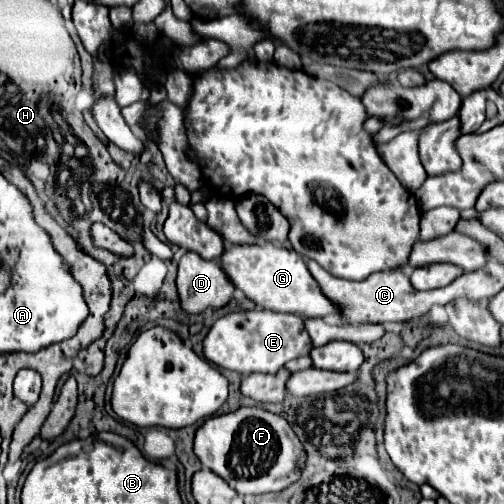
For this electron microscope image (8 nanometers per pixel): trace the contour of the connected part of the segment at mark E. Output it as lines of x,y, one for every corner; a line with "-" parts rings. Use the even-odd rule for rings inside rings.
238,310
220,316
204,338
204,356
222,368
240,374
276,374
286,362
306,356
312,340
304,328
304,320
296,314
276,314
270,310

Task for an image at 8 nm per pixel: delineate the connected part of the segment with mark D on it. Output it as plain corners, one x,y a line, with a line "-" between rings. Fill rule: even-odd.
186,252
178,262
176,278
182,308
190,314
206,308
222,308
234,296
234,284
214,260
204,260
196,252

